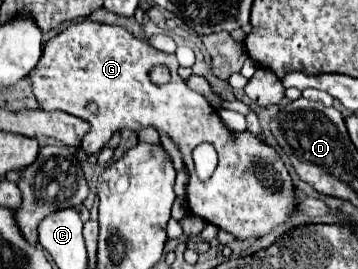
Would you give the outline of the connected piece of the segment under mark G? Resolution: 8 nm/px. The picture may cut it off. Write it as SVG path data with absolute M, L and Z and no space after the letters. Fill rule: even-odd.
M83 20L71 24L45 44L39 64L33 68L29 78L33 84L33 94L43 110L63 110L91 124L81 142L81 148L87 154L97 154L109 142L115 130L121 132L127 128L129 132L137 134L143 128L153 126L159 134L167 134L177 144L189 172L187 210L193 216L203 218L207 224L233 234L237 240L263 238L273 228L291 220L299 204L297 190L283 160L259 136L247 130L229 130L215 108L209 106L205 96L187 88L185 80L177 74L177 68L179 66L173 54L151 48L125 28ZM155 64L169 66L169 84L151 84L147 72ZM87 102L95 102L99 106L97 116L89 114L85 108ZM203 142L213 144L219 154L219 164L207 182L195 180L191 160L193 148Z

